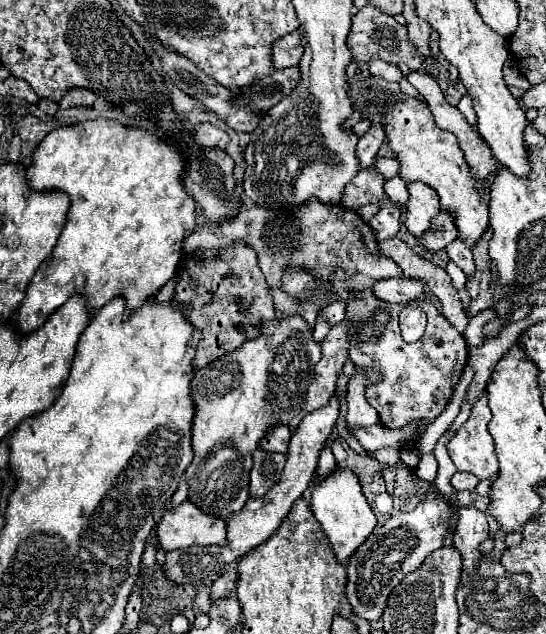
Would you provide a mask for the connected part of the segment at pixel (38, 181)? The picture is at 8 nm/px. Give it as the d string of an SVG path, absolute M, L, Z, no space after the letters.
M90 119L90 121L82 121L82 123L76 123L76 125L64 125L64 127L58 127L54 131L50 131L42 143L36 147L36 151L32 153L32 163L28 167L28 183L32 189L38 189L38 191L50 191L50 189L60 189L60 191L66 191L70 195L70 211L66 215L66 227L64 231L60 233L58 237L58 243L52 251L52 255L38 267L36 275L32 277L30 285L28 285L28 291L26 291L26 297L18 309L18 319L16 319L16 327L22 329L22 333L28 333L28 331L34 331L38 329L46 317L50 317L60 305L64 305L64 301L72 295L72 293L84 293L88 297L88 309L90 313L94 313L96 309L104 307L112 297L116 295L124 295L126 297L126 305L128 309L136 309L140 303L144 303L148 297L156 295L158 289L174 275L176 271L176 265L180 261L180 251L182 251L182 241L188 233L192 233L196 229L196 203L192 201L192 197L188 197L188 193L184 191L184 169L186 169L186 161L184 161L184 151L182 149L176 149L172 145L172 141L164 141L162 137L156 137L154 133L148 133L144 129L136 129L136 127L126 127L122 125L120 121L114 121L114 119Z

